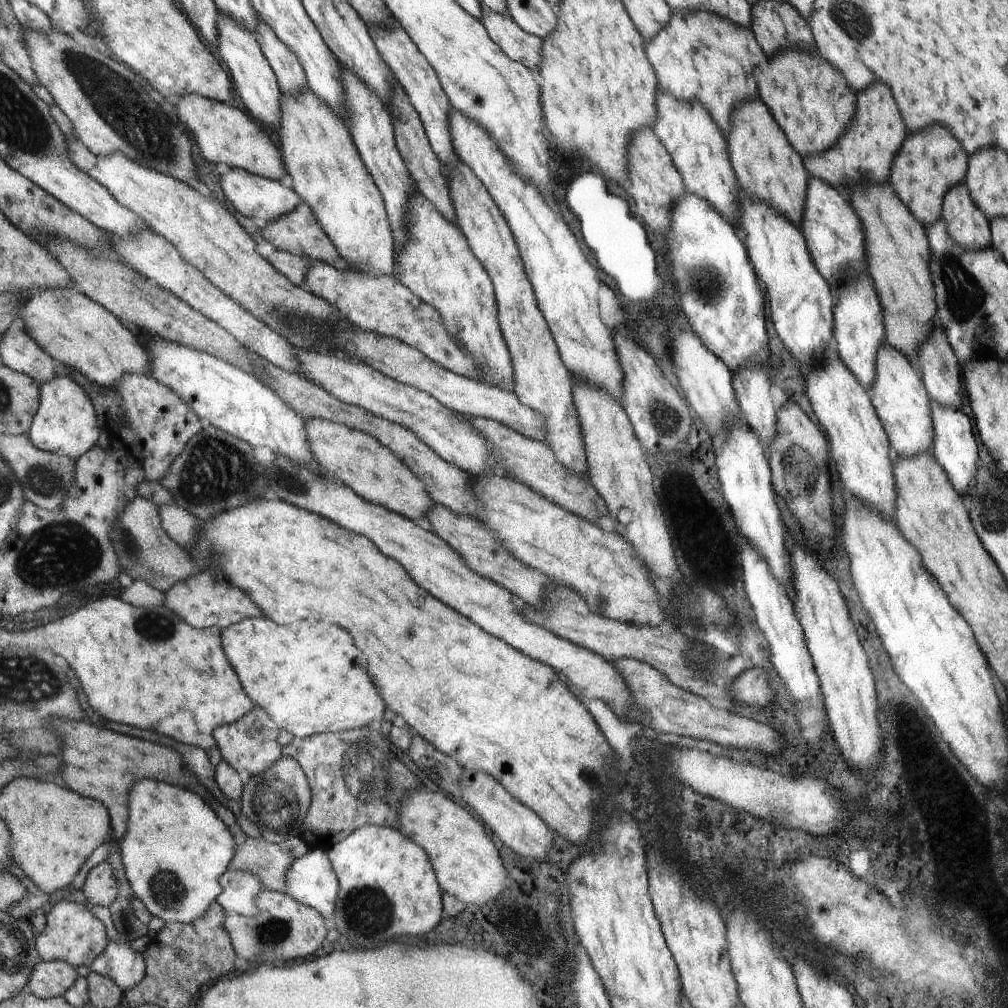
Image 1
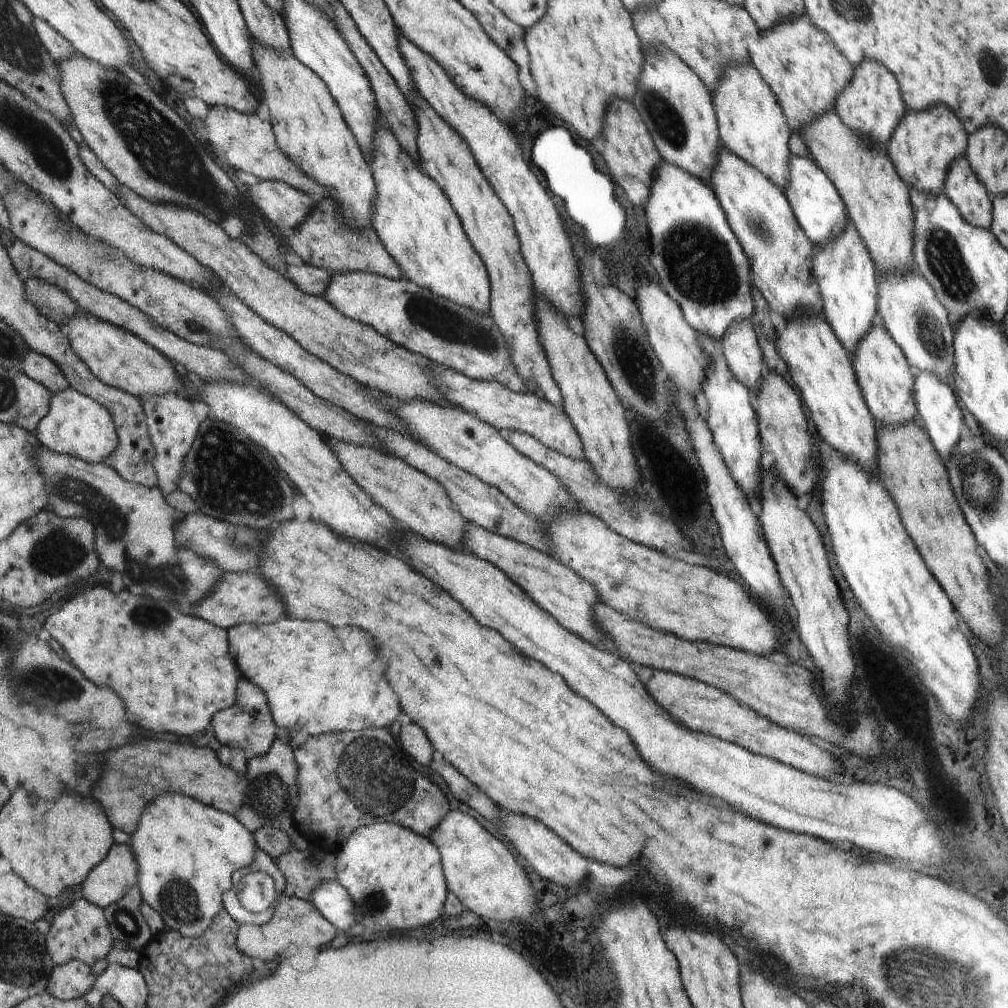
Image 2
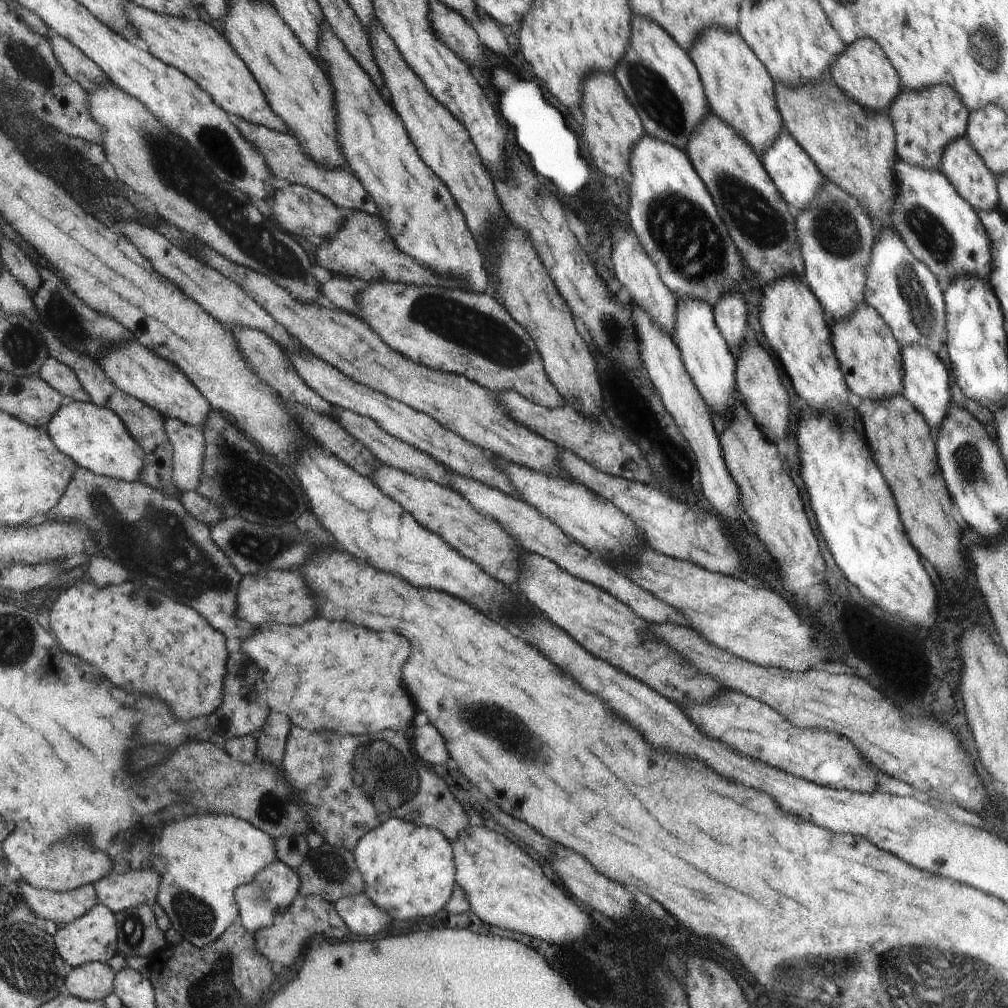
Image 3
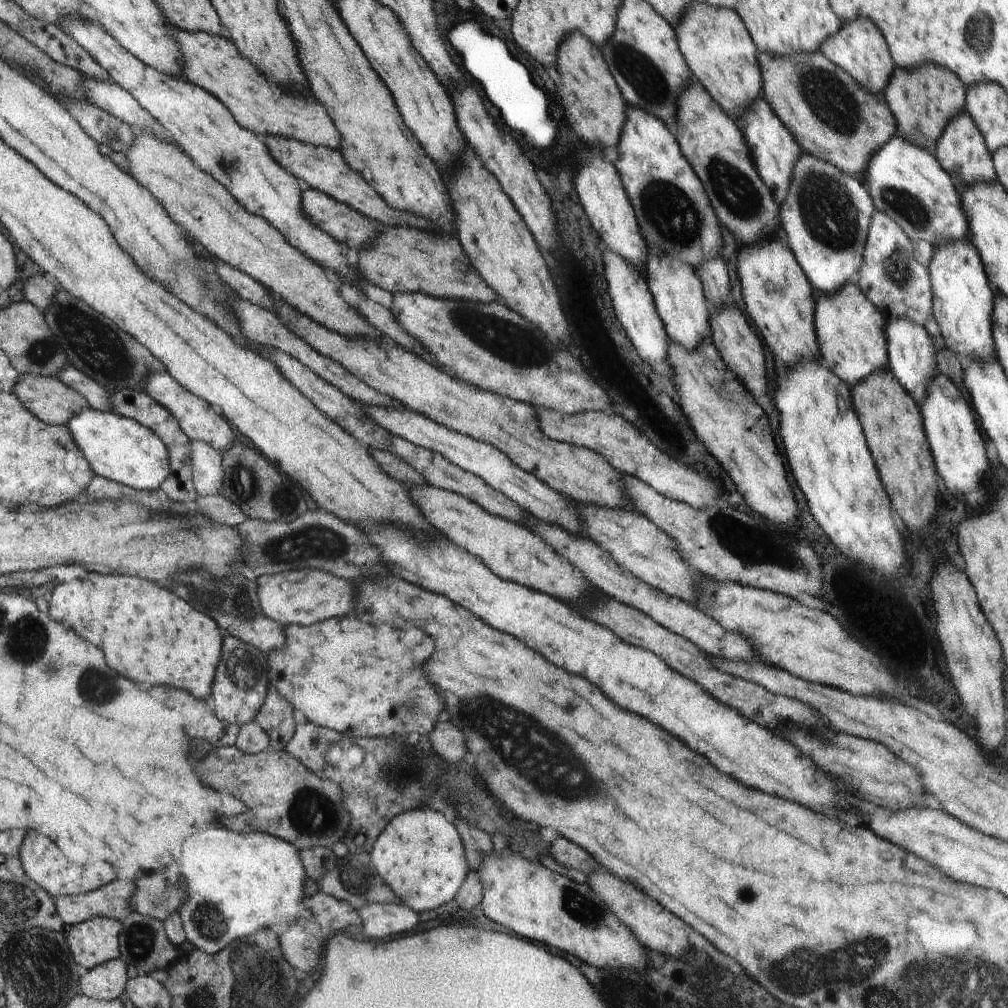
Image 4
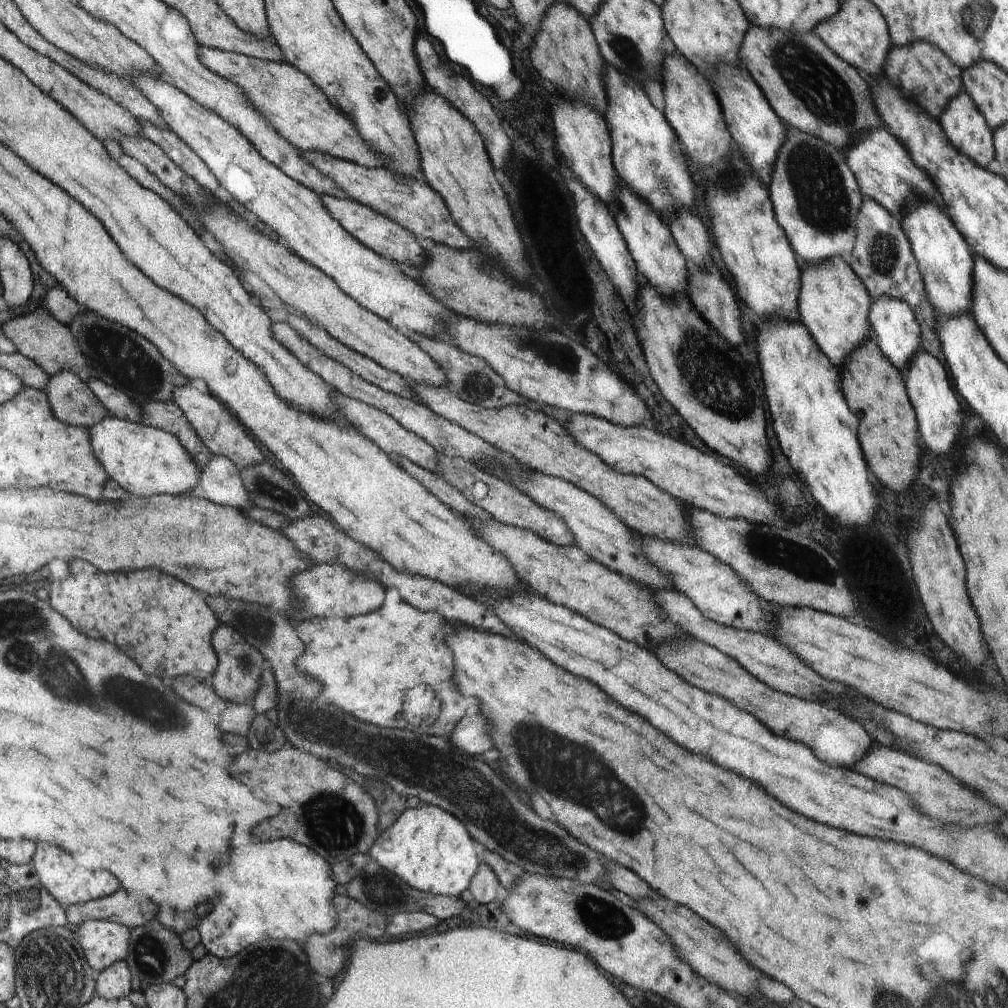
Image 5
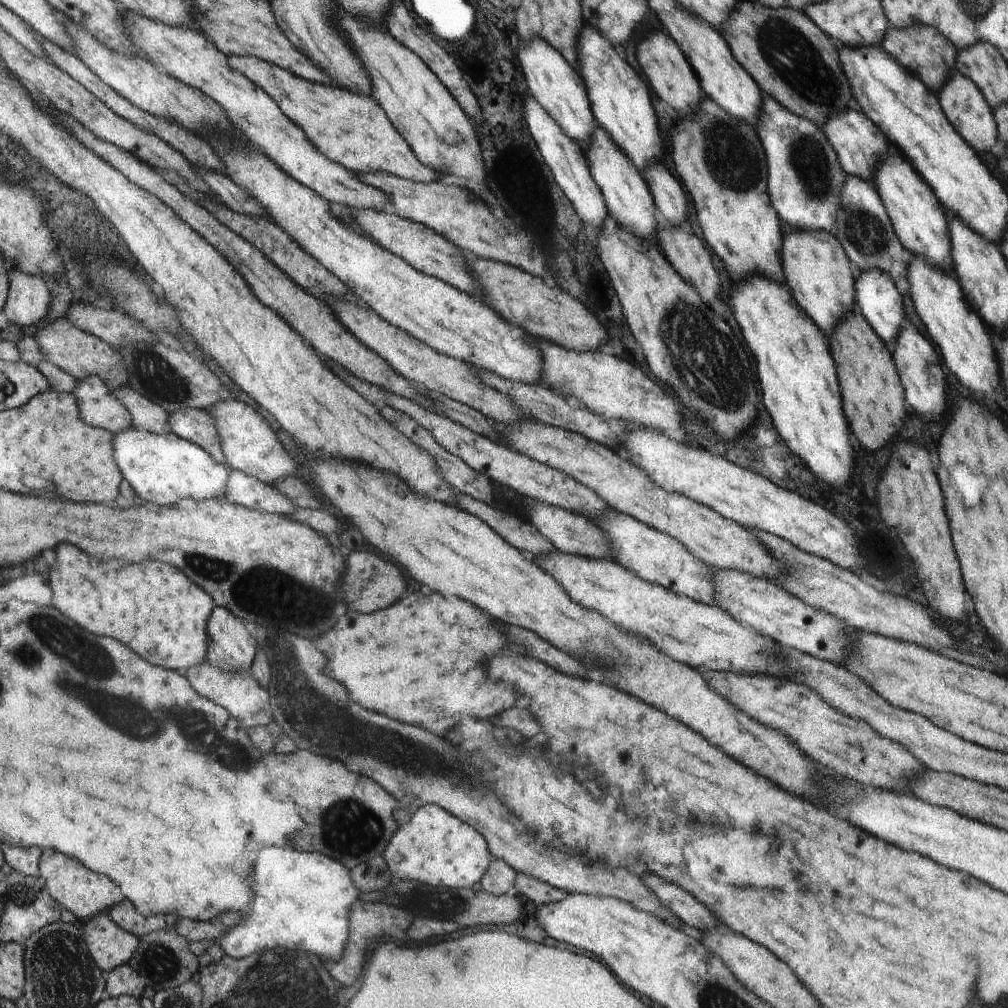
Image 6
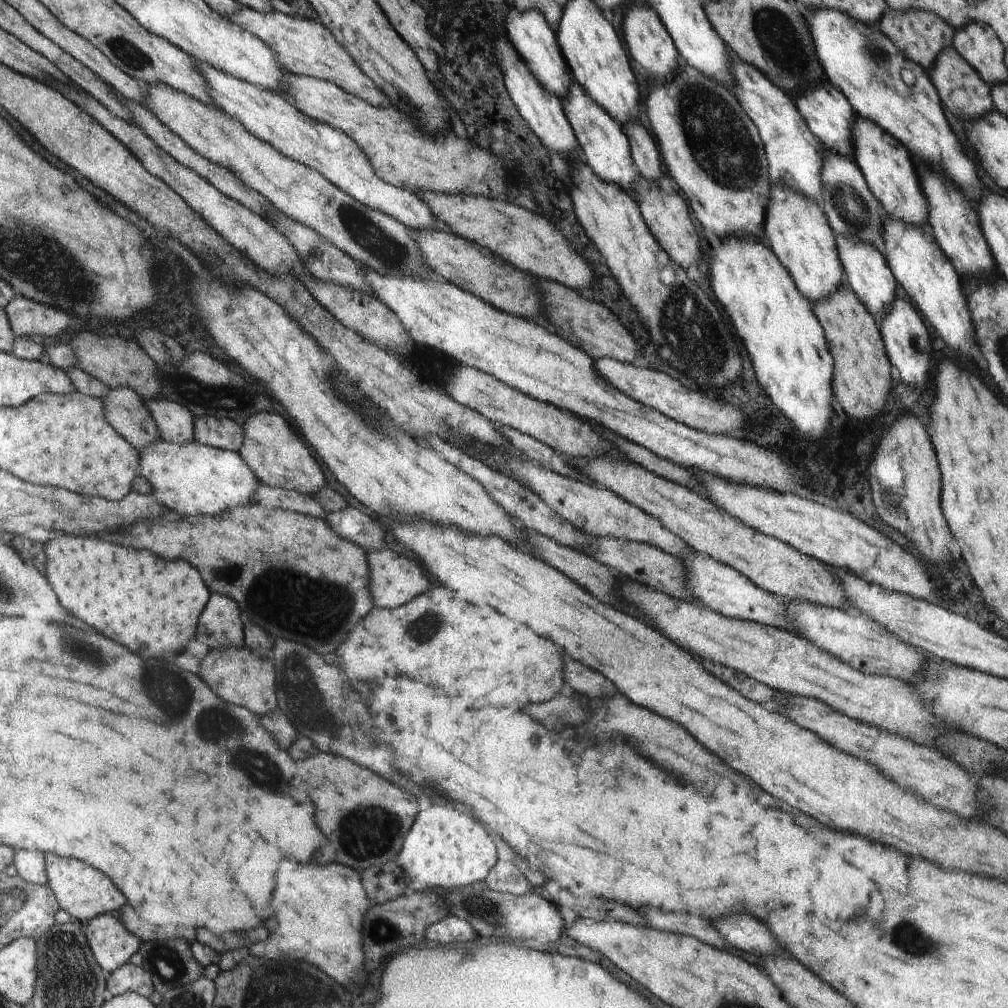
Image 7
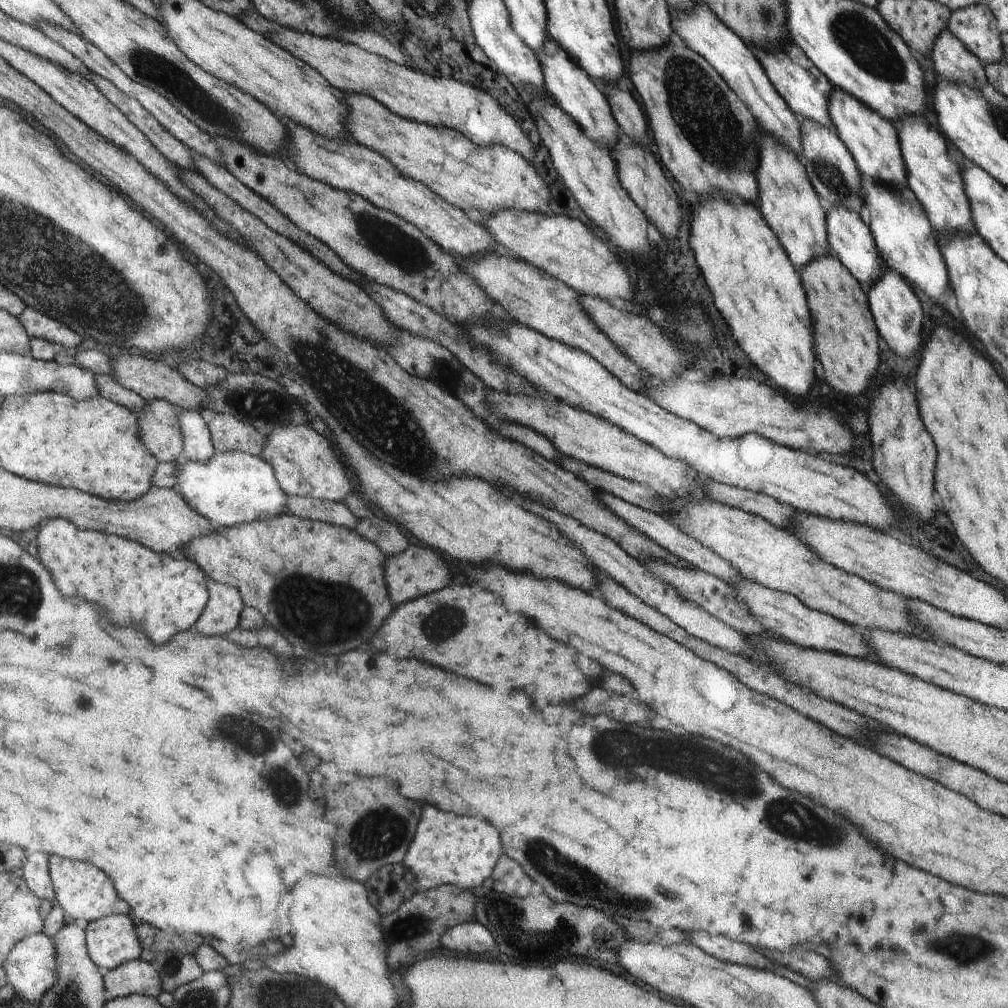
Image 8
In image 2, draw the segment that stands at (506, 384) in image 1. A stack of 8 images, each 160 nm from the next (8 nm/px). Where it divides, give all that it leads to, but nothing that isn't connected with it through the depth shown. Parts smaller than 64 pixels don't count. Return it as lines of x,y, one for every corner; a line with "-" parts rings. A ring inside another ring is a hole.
382,117
375,126
375,143
370,167
378,193
375,198
375,214
371,218
371,227
383,241
384,248
395,257
406,280
430,289
445,299
456,301
459,305
476,308
476,312
488,314
491,306
491,288
488,272
484,268
486,265
482,264
482,257
475,251
474,245
469,240
459,213
450,206
451,201
442,194
439,184
422,170
420,164
417,165
417,162
397,141
397,136
388,128

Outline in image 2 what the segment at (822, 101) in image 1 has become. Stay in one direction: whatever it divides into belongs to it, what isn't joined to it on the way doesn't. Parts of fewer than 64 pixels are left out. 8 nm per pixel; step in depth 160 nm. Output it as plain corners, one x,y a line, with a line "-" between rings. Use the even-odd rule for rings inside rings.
805,12
759,31
757,37
747,39
747,44
750,46
749,60
761,72
763,79
775,93
794,133
802,134
803,128
810,121
834,109
835,100
838,99
840,91
850,84
855,72
853,64
843,55
840,48
820,27
813,23

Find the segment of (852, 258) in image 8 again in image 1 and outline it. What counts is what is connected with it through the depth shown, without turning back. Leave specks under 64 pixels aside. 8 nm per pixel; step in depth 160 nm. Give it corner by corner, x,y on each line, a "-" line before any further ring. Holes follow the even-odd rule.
930,400
931,419
934,424
934,443
931,444
930,452
935,459
943,465
945,472
951,477
952,484
963,496
964,488
976,474
976,464
978,464
978,444
972,432
972,422
960,409
950,405
940,404
937,400

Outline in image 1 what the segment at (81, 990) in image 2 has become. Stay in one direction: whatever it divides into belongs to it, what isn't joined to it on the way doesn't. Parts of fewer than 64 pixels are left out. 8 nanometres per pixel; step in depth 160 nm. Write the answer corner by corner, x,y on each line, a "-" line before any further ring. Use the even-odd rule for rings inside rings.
41,961
32,970
26,991
41,999
63,996
78,978
72,965
62,961

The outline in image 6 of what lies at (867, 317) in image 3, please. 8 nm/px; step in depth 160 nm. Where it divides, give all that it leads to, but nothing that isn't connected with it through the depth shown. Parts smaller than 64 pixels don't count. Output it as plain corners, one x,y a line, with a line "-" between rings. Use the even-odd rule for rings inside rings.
783,228
782,257
786,284
796,294
796,300
804,304
804,312
816,320
821,331
838,327
855,299
852,264
840,240
828,231

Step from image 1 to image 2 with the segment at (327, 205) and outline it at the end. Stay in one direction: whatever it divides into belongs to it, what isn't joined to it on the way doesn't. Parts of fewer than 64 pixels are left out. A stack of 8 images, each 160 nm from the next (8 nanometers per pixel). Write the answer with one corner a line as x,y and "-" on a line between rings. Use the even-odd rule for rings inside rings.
253,38
251,54
259,75
265,112
275,125
279,147
309,177
335,190
330,198
341,206
347,225
357,229
371,227
375,198
378,195
375,179
370,164
327,83
290,51
265,47

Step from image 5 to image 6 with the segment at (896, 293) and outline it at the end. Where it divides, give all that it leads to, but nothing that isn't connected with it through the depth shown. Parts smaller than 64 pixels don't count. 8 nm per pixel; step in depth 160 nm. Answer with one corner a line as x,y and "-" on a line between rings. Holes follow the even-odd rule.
846,175
840,189
840,206
832,232
840,240
843,248
847,249
848,256
856,263
860,271
879,268
888,273
894,283
895,280
904,279
909,282
907,264
910,262
912,254
906,251
899,241
879,191
862,177

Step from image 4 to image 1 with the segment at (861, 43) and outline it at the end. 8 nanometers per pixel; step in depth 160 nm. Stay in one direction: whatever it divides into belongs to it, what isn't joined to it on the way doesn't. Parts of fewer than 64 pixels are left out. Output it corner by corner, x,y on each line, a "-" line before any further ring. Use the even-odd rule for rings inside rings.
874,82
870,84
870,88
859,90
858,106
855,108
854,119
847,126
847,131
844,131
829,149
802,159
806,162
810,176
818,177
837,187
850,188
852,185
881,183
888,181
892,161
906,138
906,132
908,130
898,114
890,88
882,82

